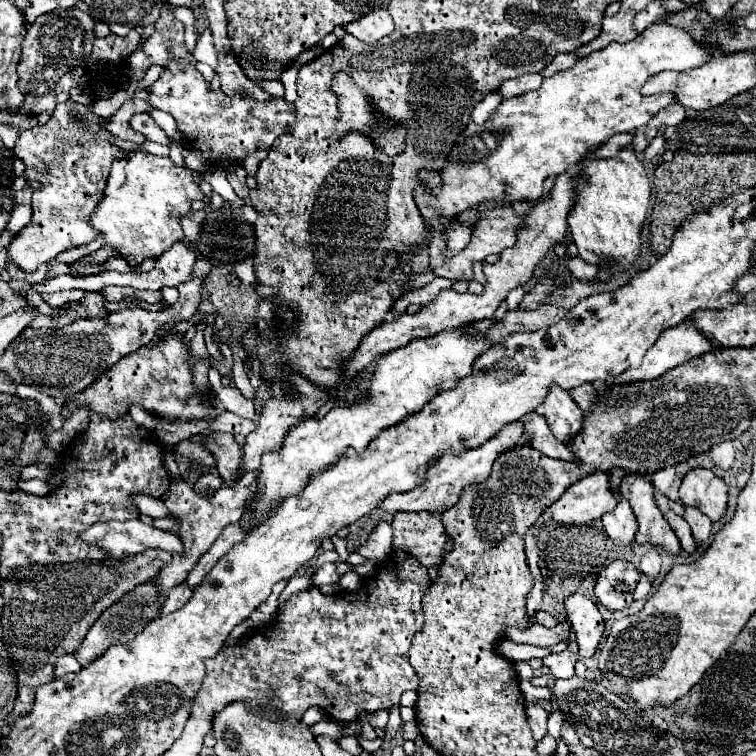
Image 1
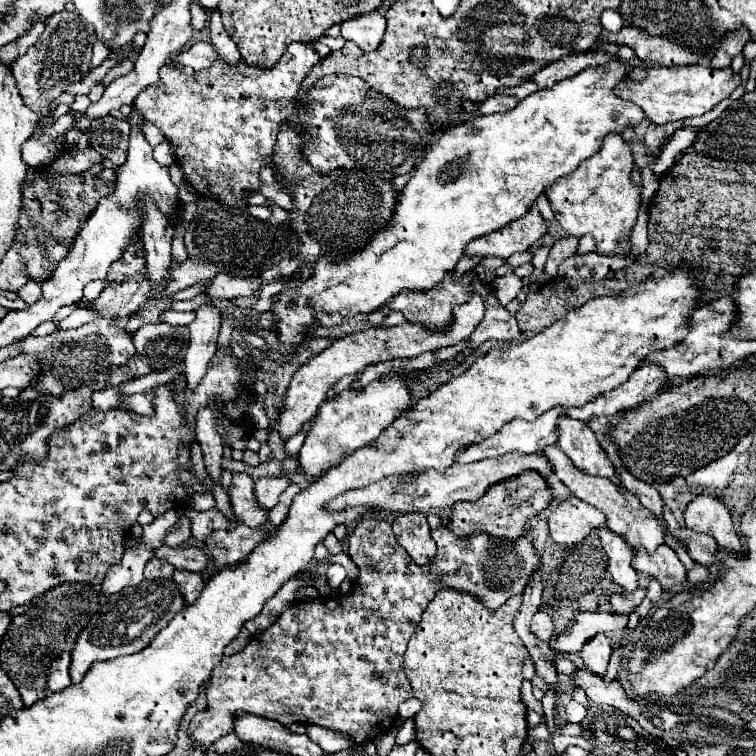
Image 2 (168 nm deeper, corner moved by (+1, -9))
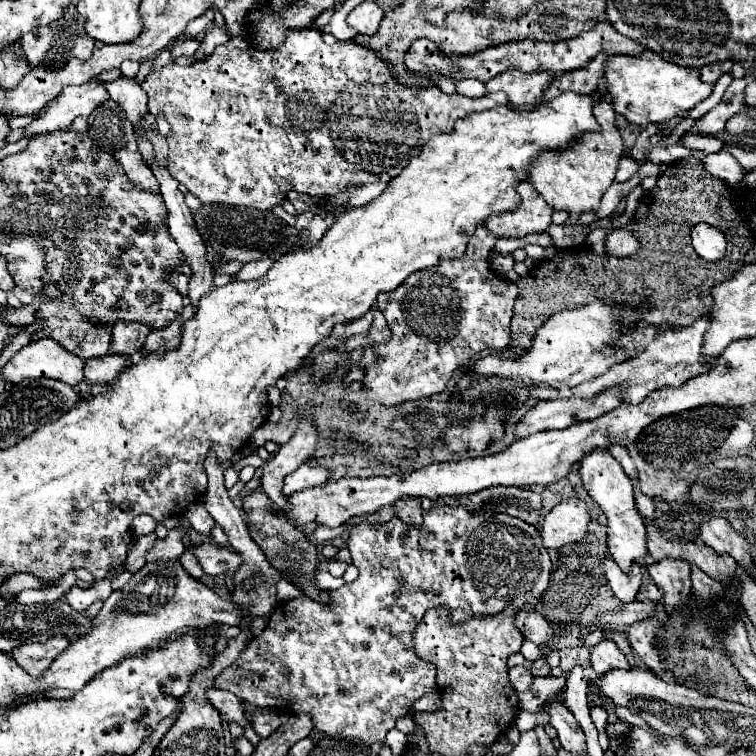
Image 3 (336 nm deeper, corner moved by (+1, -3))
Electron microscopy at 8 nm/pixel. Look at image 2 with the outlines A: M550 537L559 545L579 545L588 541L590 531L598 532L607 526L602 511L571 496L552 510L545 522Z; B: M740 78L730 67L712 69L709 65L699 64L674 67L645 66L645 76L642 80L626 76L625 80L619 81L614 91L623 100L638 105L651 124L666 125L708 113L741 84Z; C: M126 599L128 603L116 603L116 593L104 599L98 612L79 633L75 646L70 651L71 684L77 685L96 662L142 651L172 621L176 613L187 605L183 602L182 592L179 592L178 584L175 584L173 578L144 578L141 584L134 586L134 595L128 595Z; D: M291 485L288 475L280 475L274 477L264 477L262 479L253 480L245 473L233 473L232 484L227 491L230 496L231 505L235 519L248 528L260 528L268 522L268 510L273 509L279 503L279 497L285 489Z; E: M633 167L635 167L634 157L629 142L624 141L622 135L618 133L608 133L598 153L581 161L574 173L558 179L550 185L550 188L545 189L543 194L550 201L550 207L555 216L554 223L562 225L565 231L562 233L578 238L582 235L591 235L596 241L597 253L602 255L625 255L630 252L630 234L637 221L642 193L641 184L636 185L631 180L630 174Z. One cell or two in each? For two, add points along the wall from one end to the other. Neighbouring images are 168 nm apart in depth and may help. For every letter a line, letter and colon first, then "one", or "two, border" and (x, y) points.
A: one
B: one
C: one
D: two, border (255, 480), (253, 487), (254, 497), (258, 504), (267, 510)
E: one

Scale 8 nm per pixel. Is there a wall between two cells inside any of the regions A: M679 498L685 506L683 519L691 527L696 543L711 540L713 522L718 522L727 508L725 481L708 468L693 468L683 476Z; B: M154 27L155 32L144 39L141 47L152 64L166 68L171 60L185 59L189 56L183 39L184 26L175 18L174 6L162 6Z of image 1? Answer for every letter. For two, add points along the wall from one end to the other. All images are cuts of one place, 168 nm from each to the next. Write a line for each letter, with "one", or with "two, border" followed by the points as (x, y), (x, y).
A: two, border (685, 506), (692, 505), (696, 507), (712, 522)
B: one

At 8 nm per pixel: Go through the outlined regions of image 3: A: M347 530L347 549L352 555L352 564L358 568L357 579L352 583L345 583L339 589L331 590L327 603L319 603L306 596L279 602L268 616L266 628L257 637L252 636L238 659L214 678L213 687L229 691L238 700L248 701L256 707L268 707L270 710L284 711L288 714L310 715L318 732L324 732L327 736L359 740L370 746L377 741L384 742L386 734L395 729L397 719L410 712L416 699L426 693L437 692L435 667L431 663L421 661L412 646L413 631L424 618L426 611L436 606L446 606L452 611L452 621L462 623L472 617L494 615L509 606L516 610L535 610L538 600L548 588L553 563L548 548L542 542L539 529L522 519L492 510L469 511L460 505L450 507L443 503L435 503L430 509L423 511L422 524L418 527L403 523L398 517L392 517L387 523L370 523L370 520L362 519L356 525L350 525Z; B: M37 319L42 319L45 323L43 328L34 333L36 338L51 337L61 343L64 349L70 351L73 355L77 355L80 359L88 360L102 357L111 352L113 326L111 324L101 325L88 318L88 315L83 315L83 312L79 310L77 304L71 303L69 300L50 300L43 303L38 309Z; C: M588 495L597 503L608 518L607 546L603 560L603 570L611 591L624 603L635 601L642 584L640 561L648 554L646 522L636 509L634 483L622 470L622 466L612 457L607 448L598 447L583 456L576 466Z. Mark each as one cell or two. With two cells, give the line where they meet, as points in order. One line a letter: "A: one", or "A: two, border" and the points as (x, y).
A: one
B: one
C: two, border (608, 551), (608, 554), (623, 570), (627, 571), (636, 561), (639, 562)

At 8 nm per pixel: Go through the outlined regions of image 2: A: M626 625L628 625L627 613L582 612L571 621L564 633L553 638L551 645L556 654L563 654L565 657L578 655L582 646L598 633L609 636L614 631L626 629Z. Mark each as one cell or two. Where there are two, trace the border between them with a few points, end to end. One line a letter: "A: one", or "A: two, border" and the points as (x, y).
A: one

